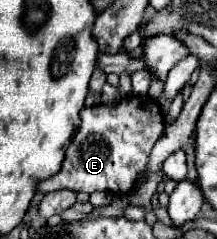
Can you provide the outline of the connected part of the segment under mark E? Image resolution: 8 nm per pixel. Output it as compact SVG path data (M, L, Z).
M127 97L115 105L95 105L81 111L81 125L71 139L63 167L57 175L37 185L39 195L47 195L57 189L71 191L109 191L125 195L145 169L147 153L163 133L163 119L159 105L149 97Z

